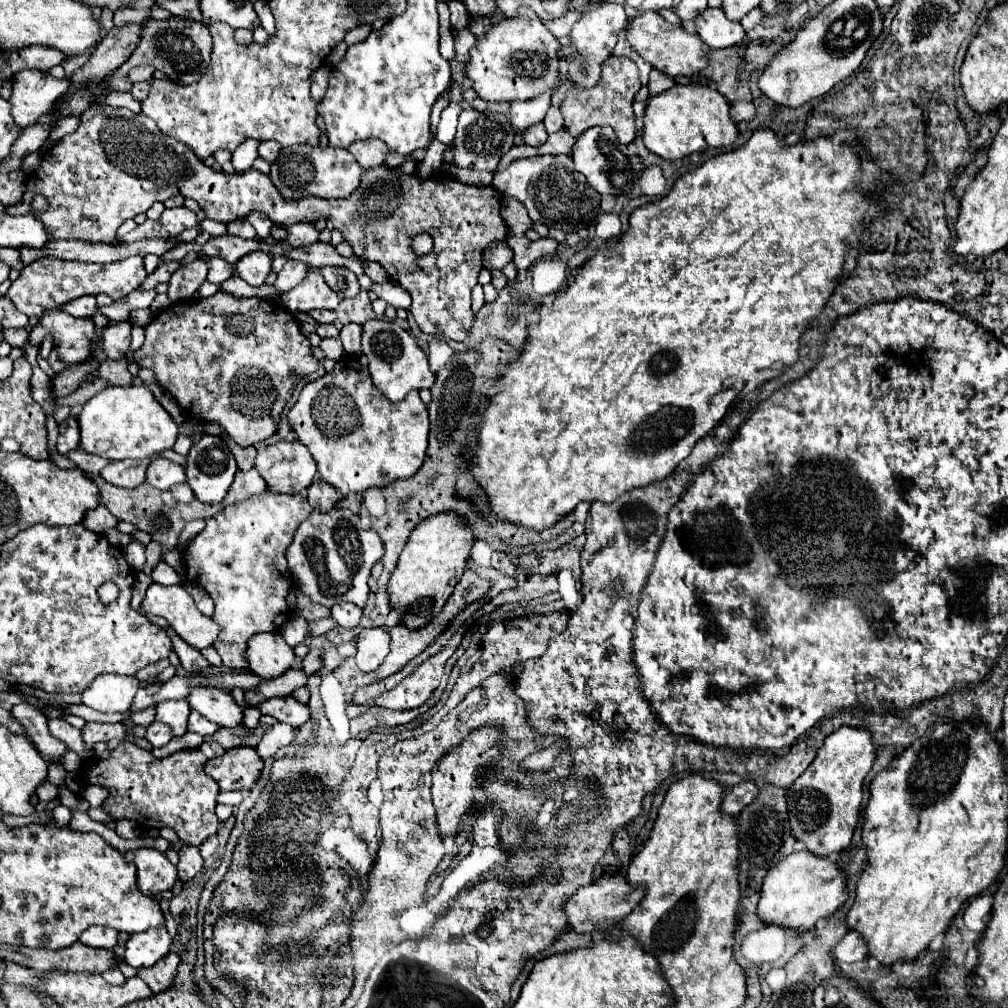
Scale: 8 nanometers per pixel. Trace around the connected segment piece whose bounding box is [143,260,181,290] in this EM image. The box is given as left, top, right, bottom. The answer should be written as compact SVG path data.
M179 260L161 262L161 264L157 266L157 270L147 276L147 280L145 280L145 284L143 284L143 290L153 290L153 288L157 288L157 284L169 282L171 274L173 274L175 270L179 270L179 268L181 268L181 262L179 262Z

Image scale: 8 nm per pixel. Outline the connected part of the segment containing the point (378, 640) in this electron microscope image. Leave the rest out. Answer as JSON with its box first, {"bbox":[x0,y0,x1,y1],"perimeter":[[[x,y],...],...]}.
{"bbox":[357,628,389,672],"perimeter":[[[367,628],[357,638],[357,666],[361,672],[373,672],[389,654],[389,634],[383,628]]]}

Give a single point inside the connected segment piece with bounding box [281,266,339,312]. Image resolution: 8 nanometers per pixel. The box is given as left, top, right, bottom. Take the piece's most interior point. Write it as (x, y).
(312, 293)

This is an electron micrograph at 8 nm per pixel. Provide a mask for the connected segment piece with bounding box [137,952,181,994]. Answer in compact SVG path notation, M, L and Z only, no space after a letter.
M169 952L151 970L137 970L137 972L139 972L139 978L145 980L155 994L159 994L159 992L167 992L169 988L173 988L179 962L181 962L179 954Z

